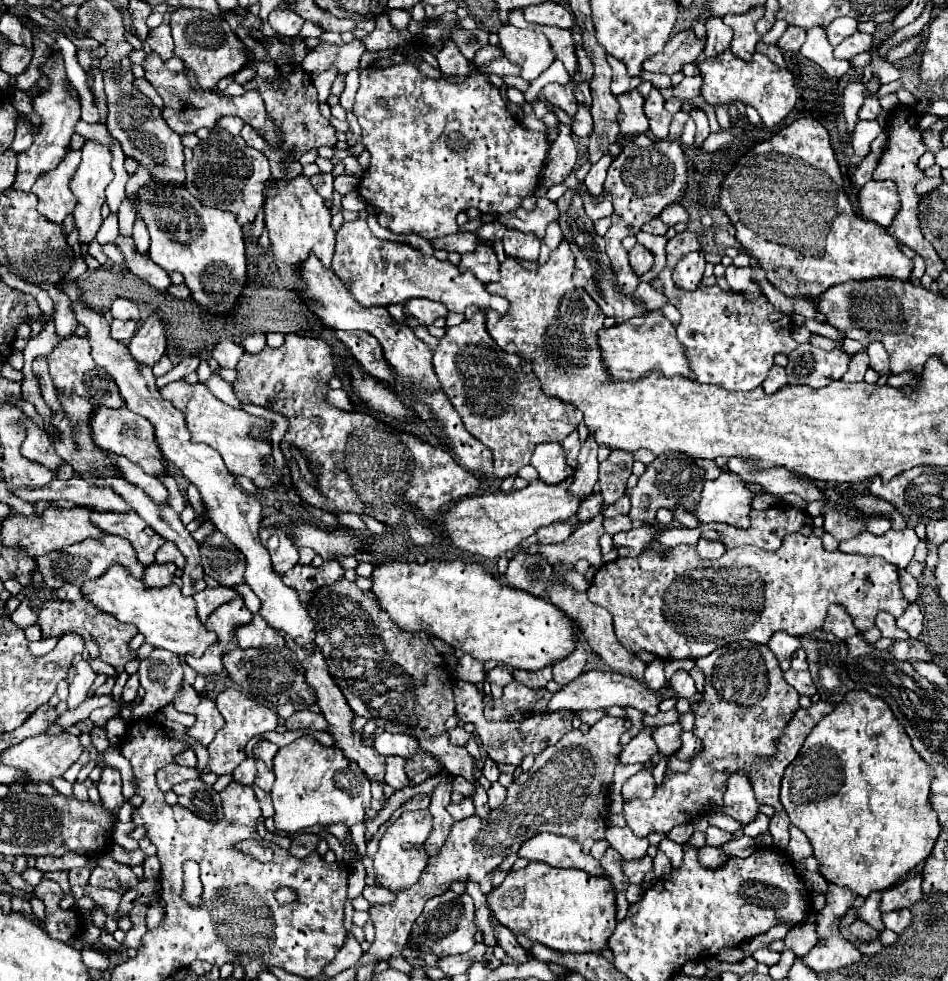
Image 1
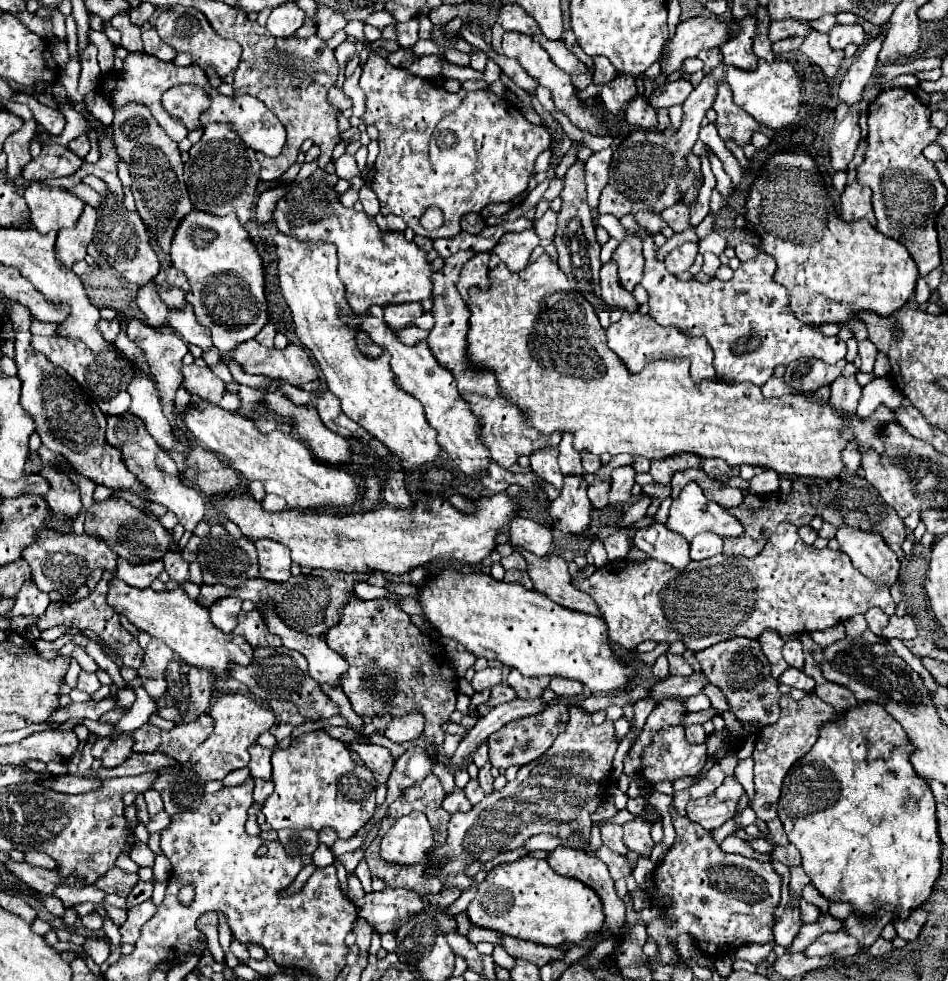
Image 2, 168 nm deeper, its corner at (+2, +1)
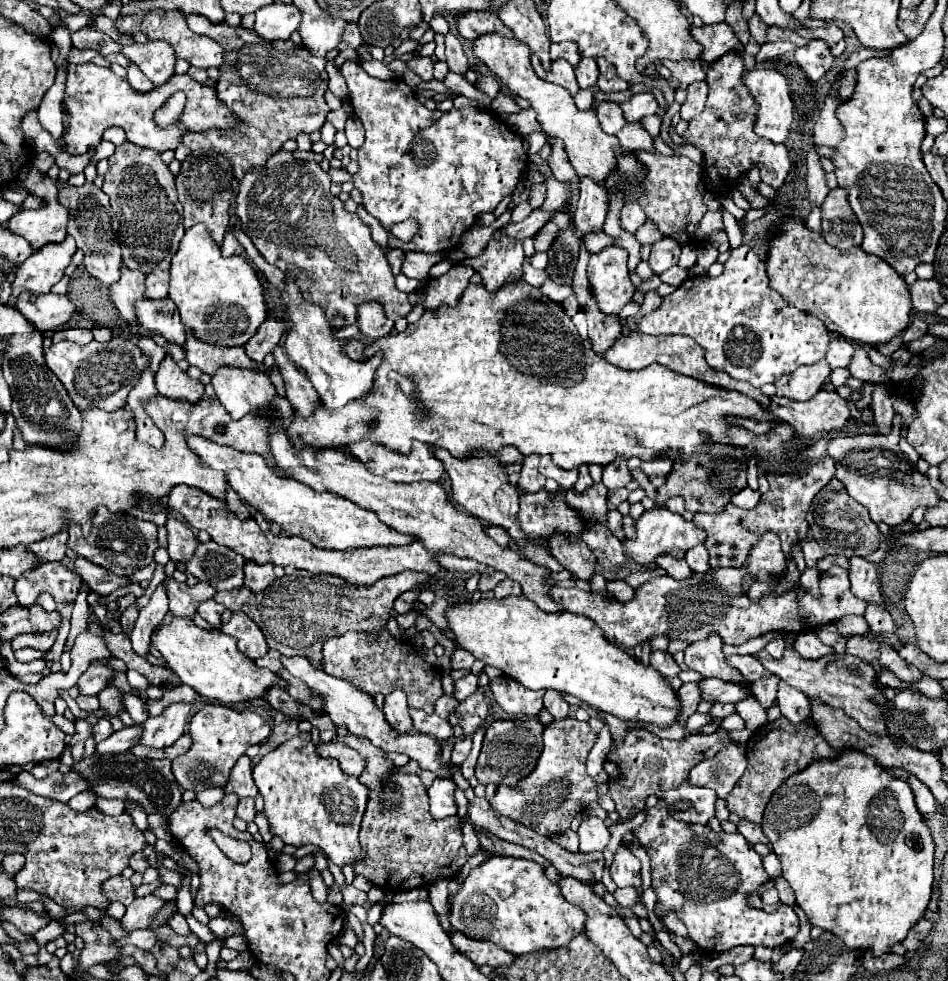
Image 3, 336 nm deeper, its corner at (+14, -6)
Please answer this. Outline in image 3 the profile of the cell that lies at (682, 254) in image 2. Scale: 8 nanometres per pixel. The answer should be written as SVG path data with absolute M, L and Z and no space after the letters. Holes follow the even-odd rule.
M661 238L661 240L653 242L651 256L649 256L647 262L649 262L649 266L653 268L655 274L661 274L667 268L671 268L671 266L677 264L679 254L681 254L681 248L679 248L677 240L673 240L673 238Z

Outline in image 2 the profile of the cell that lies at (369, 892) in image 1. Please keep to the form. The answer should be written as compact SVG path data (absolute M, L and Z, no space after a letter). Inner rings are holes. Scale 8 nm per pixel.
M355 875L349 877L349 893L347 893L347 897L349 897L351 901L365 897L365 889L361 887L361 881L359 881Z

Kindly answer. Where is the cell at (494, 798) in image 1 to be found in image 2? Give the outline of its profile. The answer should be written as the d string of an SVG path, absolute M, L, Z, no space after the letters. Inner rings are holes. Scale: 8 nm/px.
M485 765L483 769L479 769L479 785L485 791L485 795L493 793L493 775L491 775L491 765Z

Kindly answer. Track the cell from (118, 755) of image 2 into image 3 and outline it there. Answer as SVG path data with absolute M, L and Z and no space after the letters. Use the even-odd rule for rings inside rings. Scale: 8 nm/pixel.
M135 724L131 728L123 728L119 732L113 732L107 740L97 744L97 754L123 754L131 746L137 744L137 740L141 738L141 732L143 732L141 724Z

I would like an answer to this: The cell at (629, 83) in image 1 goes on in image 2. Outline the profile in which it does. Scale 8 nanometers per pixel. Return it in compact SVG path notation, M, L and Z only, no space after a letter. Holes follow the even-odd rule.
M593 57L595 71L593 71L593 83L597 85L607 85L617 77L617 69L613 69L611 61L605 57Z

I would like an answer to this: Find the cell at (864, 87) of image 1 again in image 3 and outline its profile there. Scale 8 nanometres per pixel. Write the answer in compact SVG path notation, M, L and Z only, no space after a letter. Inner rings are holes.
M811 150L807 154L807 188L809 188L811 208L821 206L829 188L825 184L825 172L821 168L821 162L819 162L819 156L815 154L815 150Z

